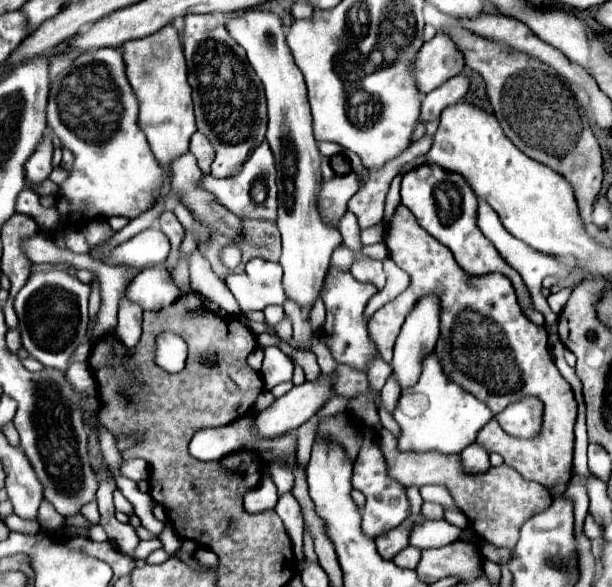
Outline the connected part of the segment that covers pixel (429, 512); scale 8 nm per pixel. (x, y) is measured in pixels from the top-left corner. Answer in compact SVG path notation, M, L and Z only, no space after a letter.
M424 502L422 505L421 513L429 520L444 519L444 508L437 503Z

